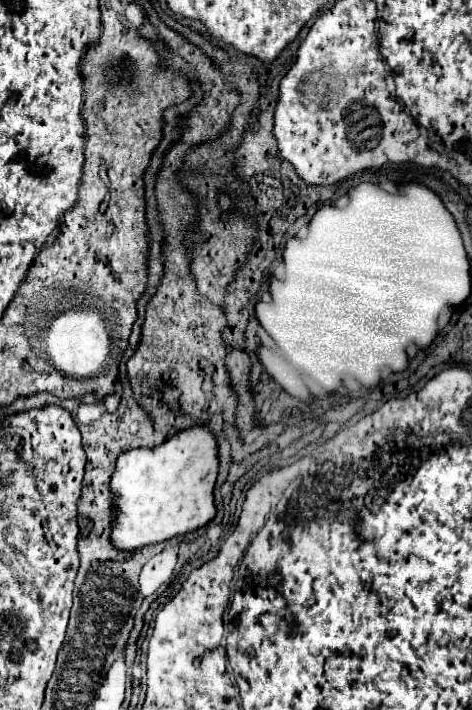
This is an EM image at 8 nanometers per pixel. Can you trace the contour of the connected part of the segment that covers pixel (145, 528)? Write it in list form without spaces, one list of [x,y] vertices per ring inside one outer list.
[[[194,426],[176,432],[164,444],[156,448],[134,448],[116,460],[116,470],[110,478],[110,494],[112,494],[112,544],[118,550],[132,552],[150,544],[162,544],[176,536],[186,536],[208,526],[214,520],[214,482],[218,474],[218,444],[214,434],[206,426]]]

